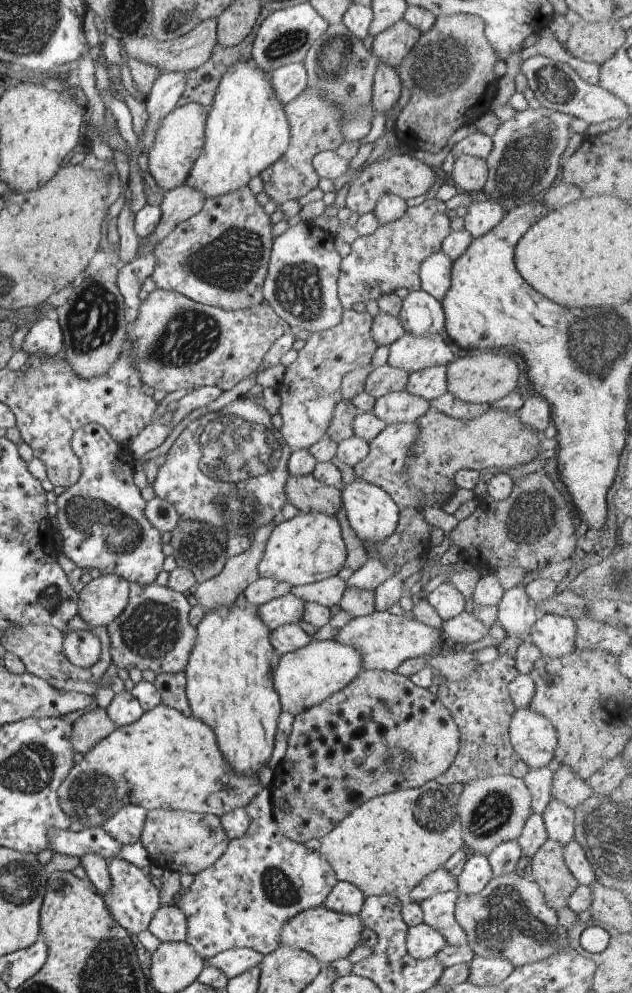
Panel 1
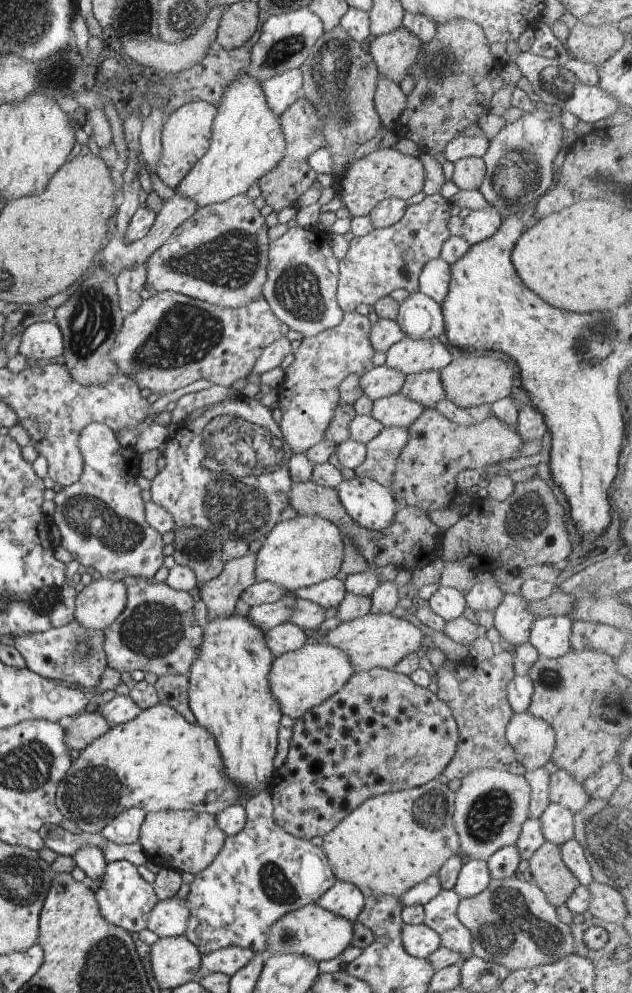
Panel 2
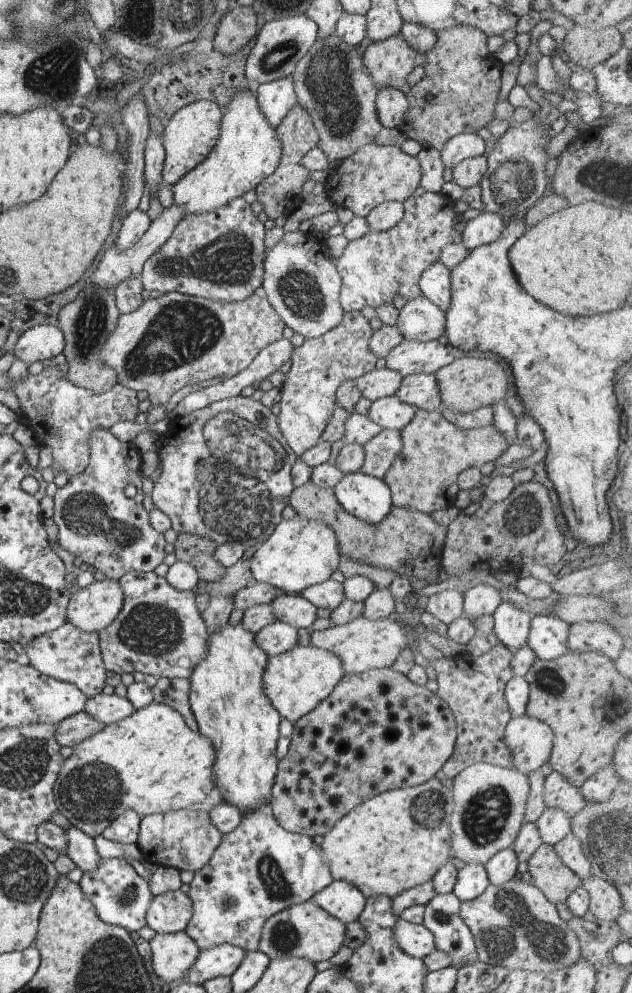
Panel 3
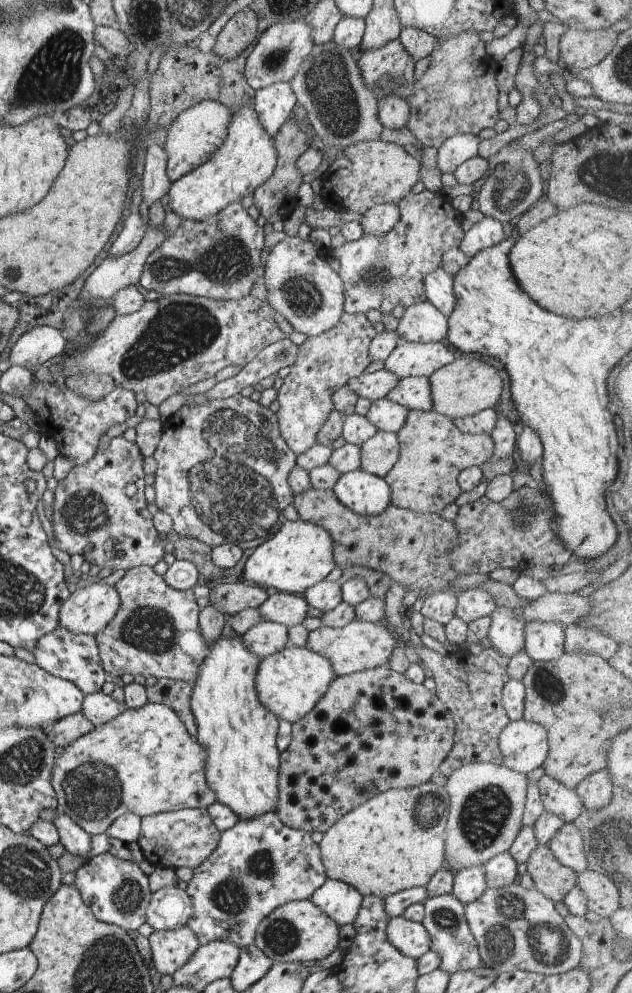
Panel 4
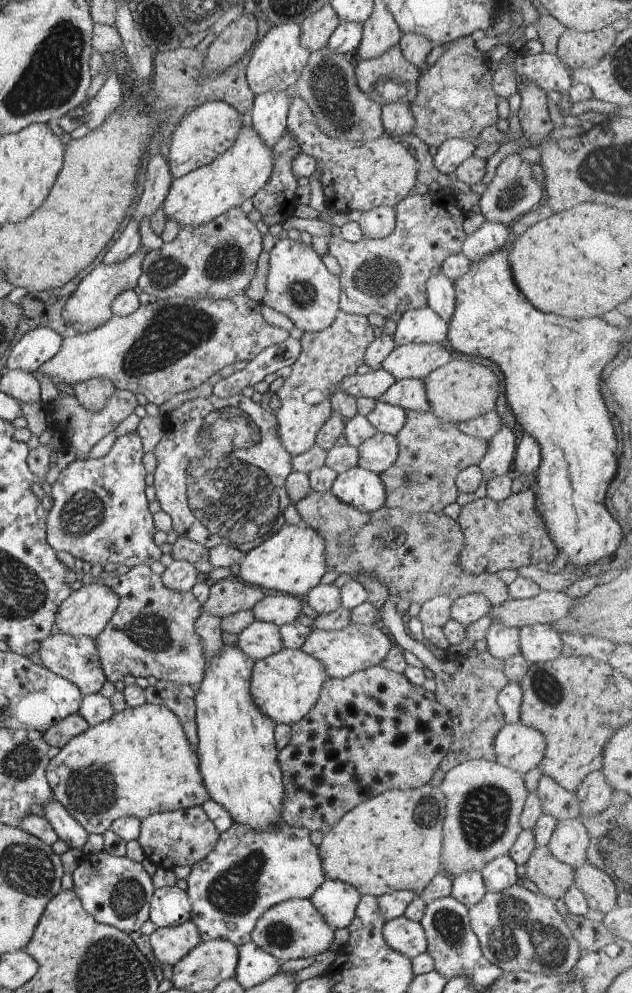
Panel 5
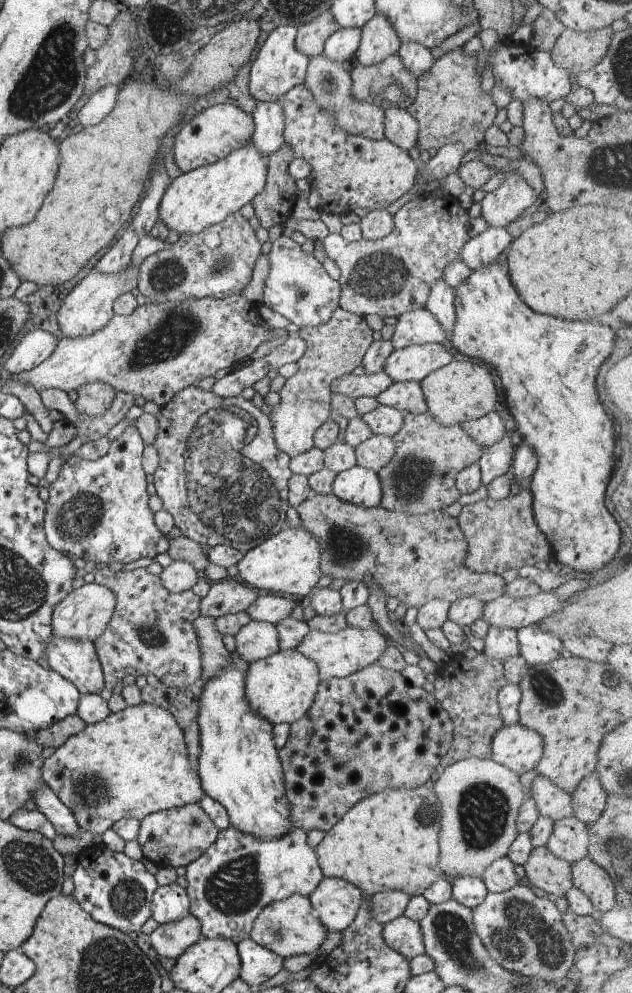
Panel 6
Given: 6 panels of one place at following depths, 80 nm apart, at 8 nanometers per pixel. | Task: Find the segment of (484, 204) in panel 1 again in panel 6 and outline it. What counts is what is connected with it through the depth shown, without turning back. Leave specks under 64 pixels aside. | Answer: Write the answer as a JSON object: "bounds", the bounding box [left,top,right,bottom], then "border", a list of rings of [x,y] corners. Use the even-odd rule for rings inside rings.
{"bounds":[460,227,511,271],"border":[[[488,227],[486,231],[468,239],[462,247],[460,259],[472,271],[477,271],[502,260],[511,242],[511,234],[506,228]]]}

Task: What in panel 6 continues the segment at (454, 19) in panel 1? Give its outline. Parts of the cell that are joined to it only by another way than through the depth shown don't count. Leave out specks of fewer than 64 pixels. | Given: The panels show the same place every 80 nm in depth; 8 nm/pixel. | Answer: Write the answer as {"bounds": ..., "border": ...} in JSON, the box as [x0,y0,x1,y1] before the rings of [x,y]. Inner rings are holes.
{"bounds":[408,48,497,155],"border":[[[462,48],[448,51],[442,55],[432,68],[417,79],[417,95],[415,101],[408,107],[408,111],[419,124],[419,146],[431,155],[448,143],[462,144],[466,150],[480,148],[485,140],[485,132],[493,125],[497,108],[490,95],[484,94],[480,88],[481,79],[476,73],[477,56],[466,55]]]}

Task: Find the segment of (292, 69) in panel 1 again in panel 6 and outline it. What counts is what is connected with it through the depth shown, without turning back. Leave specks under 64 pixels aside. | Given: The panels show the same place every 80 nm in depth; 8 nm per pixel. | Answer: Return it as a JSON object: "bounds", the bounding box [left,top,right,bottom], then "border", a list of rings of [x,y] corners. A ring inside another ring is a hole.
{"bounds":[251,101,285,158],"border":[[[279,101],[274,103],[258,102],[252,113],[255,124],[251,142],[263,157],[269,158],[285,144],[285,118]]]}

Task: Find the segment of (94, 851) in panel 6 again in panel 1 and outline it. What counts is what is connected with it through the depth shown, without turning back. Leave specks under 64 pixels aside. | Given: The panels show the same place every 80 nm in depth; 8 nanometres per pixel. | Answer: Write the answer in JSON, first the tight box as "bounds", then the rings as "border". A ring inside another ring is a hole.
{"bounds":[100,859,161,934],"border":[[[112,859],[108,861],[111,885],[109,889],[100,894],[104,899],[110,916],[125,928],[128,934],[138,934],[148,928],[151,918],[161,905],[159,890],[149,880],[150,874],[146,876],[141,868],[130,864],[124,859]]]}

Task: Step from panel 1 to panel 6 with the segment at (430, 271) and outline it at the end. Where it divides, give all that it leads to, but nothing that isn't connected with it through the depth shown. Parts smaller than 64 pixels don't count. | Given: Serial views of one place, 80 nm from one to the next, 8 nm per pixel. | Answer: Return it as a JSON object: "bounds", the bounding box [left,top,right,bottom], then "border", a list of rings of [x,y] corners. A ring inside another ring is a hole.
{"bounds":[425,279,456,340],"border":[[[442,279],[431,286],[431,293],[425,306],[440,323],[448,340],[451,340],[456,322],[455,300],[455,290]]]}

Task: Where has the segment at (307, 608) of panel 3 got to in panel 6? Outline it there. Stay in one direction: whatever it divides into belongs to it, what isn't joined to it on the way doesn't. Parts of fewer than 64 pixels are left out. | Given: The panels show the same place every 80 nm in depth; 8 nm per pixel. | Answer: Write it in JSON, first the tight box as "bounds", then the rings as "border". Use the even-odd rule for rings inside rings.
{"bounds":[246,594,298,625],"border":[[[260,594],[246,608],[247,615],[251,620],[265,621],[275,625],[278,621],[285,619],[290,614],[292,608],[298,602],[278,596],[278,594]]]}

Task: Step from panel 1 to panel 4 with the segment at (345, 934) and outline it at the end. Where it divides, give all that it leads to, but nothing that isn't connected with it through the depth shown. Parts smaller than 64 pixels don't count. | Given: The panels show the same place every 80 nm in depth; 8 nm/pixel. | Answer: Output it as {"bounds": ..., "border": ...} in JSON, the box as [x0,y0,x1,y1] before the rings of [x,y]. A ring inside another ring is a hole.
{"bounds":[254,899,339,963],"border":[[[310,899],[290,901],[272,910],[259,922],[254,944],[274,963],[315,962],[337,949],[339,928]]]}

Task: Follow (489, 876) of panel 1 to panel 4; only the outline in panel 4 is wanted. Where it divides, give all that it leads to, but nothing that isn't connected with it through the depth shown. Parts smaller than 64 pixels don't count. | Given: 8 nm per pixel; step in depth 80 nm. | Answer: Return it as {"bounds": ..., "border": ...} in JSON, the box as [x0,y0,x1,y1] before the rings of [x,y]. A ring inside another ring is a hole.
{"bounds":[452,867,487,905],"border":[[[468,867],[454,872],[452,894],[464,905],[480,898],[487,888],[483,867]]]}

